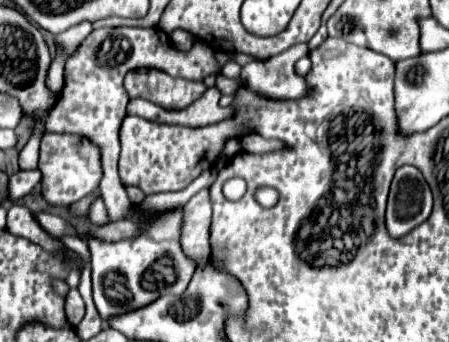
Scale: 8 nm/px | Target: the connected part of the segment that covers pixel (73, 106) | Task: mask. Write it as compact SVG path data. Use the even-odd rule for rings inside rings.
M107 28L93 30L79 48L65 60L65 84L59 94L57 104L45 118L45 128L49 132L69 132L81 134L95 144L101 144L103 150L103 180L99 184L99 192L107 206L111 220L121 220L131 200L121 184L117 174L117 158L119 158L119 128L123 118L127 116L129 96L123 88L123 78L129 70L135 68L157 68L167 72L169 76L179 76L185 80L203 80L211 72L215 72L215 56L213 50L195 42L191 50L181 52L175 50L169 42L169 36L157 28ZM213 58L213 70L211 70Z

